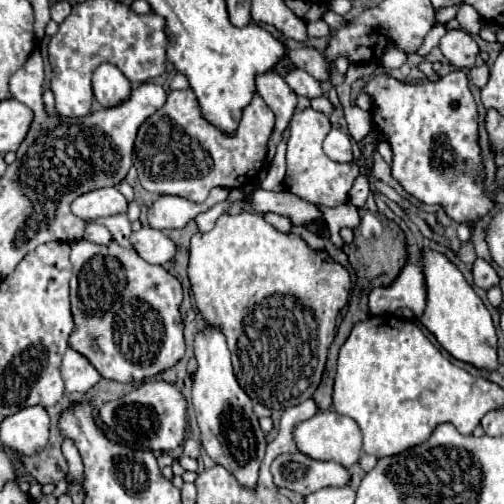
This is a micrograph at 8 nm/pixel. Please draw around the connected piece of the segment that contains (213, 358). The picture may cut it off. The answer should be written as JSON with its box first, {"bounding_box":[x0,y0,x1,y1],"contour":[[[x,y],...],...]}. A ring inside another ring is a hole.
{"bounding_box":[193,326,267,488],"contour":[[[207,326],[195,338],[195,358],[199,368],[193,376],[193,408],[201,430],[201,444],[209,458],[229,470],[241,486],[253,488],[257,484],[259,464],[265,456],[267,442],[257,416],[253,414],[251,398],[241,390],[233,374],[231,352],[225,344],[225,336]]]}

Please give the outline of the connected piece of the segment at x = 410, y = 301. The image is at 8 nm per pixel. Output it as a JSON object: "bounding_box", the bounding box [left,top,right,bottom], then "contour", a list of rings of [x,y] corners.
{"bounding_box":[369,264,427,314],"contour":[[[417,264],[405,266],[393,284],[377,286],[369,294],[371,314],[393,314],[397,308],[411,308],[421,314],[425,308],[427,290],[423,280],[423,270]]]}

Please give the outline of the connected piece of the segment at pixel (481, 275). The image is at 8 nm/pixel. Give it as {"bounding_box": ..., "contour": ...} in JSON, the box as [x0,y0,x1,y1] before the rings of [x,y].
{"bounding_box":[473,258,499,290],"contour":[[[477,258],[473,264],[473,282],[475,286],[487,290],[491,286],[499,286],[499,276],[489,262],[485,262],[483,258]]]}

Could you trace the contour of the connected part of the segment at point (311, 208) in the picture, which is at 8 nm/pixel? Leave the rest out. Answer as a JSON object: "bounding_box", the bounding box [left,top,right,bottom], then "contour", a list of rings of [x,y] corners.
{"bounding_box":[249,188,321,224],"contour":[[[255,188],[249,198],[249,206],[259,214],[277,212],[281,216],[289,216],[293,224],[309,224],[321,218],[321,212],[317,210],[315,204],[305,202],[287,190],[267,192],[263,188]]]}

